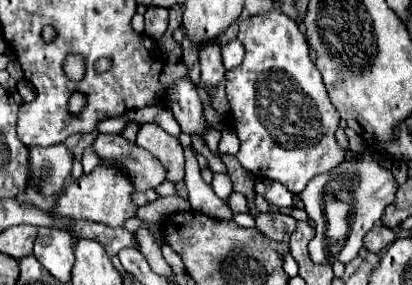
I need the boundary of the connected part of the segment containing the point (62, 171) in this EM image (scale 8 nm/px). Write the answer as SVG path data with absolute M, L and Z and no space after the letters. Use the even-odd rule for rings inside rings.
M63 144L51 148L31 146L31 186L37 186L45 196L61 194L71 174L71 164L73 154Z

